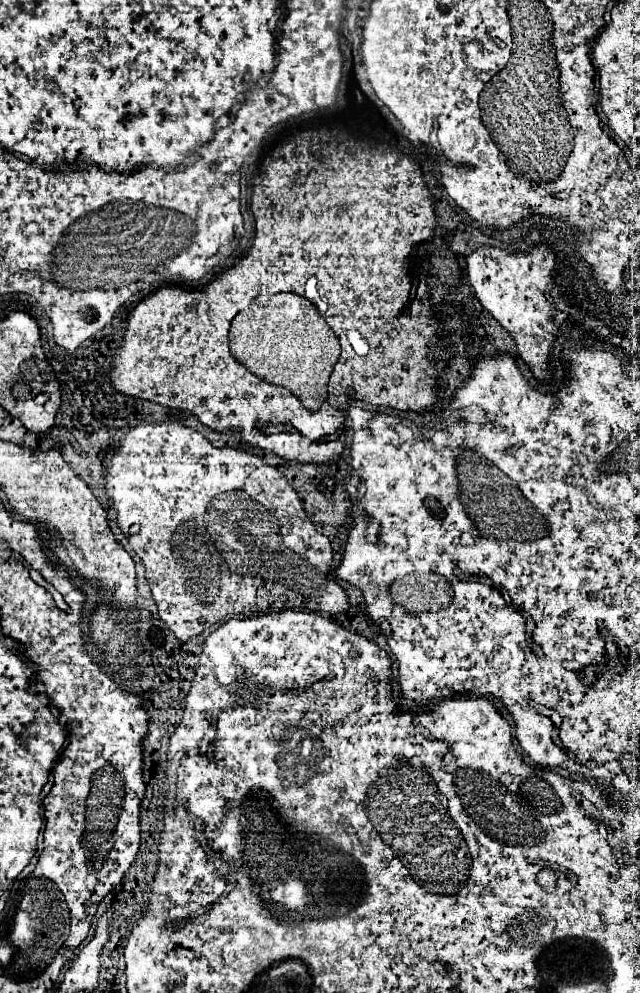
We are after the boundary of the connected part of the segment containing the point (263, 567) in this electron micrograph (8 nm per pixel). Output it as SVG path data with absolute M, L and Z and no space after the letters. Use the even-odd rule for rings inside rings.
M180 421L139 422L126 432L118 448L132 448L130 462L126 462L130 468L114 468L116 472L112 472L112 456L108 456L102 464L106 492L118 512L118 526L136 554L132 558L136 572L144 572L160 618L180 642L188 642L234 614L284 610L336 614L348 610L344 588L328 574L332 564L330 542L318 534L296 490L276 466L264 464L260 456L244 450L214 448L200 432Z

